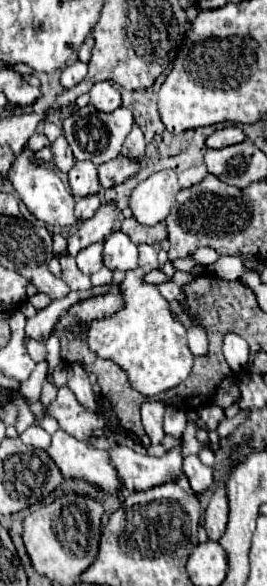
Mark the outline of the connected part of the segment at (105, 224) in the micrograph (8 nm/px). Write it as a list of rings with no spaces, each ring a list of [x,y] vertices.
[[[103,201],[101,207],[97,209],[97,213],[91,219],[81,221],[77,233],[73,237],[69,237],[67,253],[77,255],[83,247],[97,243],[97,241],[105,241],[105,237],[113,231],[113,223],[119,217],[119,213],[121,211],[117,209],[117,205],[113,201]]]

